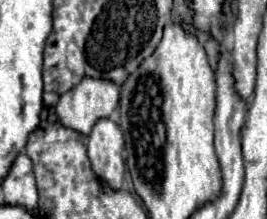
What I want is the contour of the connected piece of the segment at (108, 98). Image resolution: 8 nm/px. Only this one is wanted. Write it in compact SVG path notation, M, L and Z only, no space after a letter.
M83 78L79 86L59 98L55 114L59 124L87 136L93 124L101 118L109 118L117 104L119 86L109 80Z

